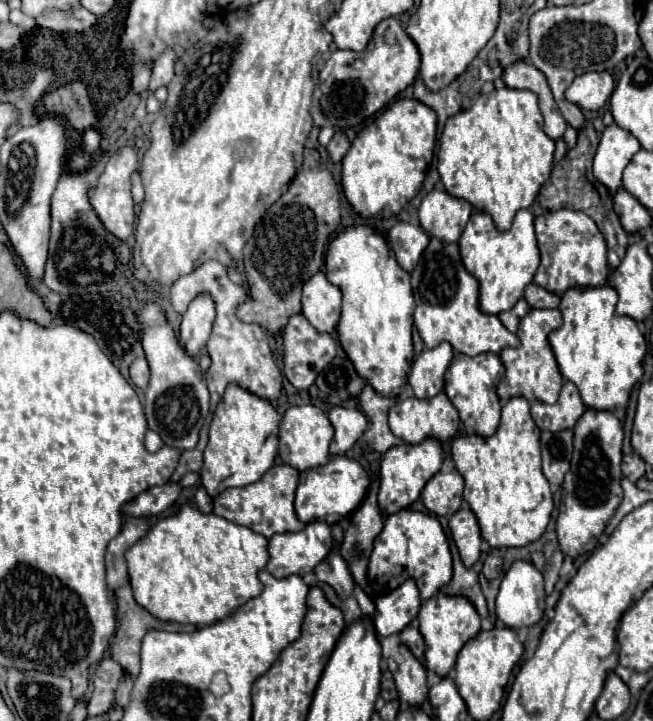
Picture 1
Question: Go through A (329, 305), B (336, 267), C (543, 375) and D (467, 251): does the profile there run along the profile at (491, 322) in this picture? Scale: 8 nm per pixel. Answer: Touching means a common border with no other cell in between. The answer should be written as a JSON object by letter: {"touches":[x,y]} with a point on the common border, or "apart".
{"A":"apart","B":{"touches":[411,284]},"C":{"touches":[512,347]},"D":{"touches":[477,283]}}

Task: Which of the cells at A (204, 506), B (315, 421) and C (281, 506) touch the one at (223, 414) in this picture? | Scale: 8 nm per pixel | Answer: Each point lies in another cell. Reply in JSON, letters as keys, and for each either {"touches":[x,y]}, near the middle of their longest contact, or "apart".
{"A":{"touches":[206,491]},"B":{"touches":[278,436]},"C":{"touches":[247,484]}}

